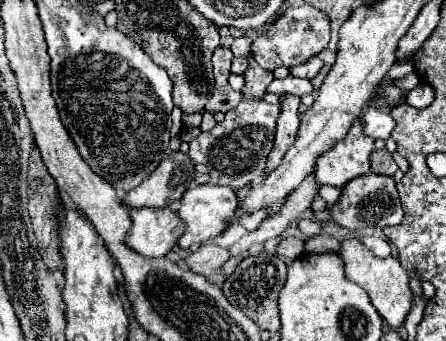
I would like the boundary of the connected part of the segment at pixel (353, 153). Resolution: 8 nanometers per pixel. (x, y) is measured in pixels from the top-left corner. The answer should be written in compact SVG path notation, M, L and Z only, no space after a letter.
M357 119L347 137L339 141L331 151L319 157L315 167L315 183L343 189L351 179L371 173L369 155L373 151L373 139L363 133L363 125Z

